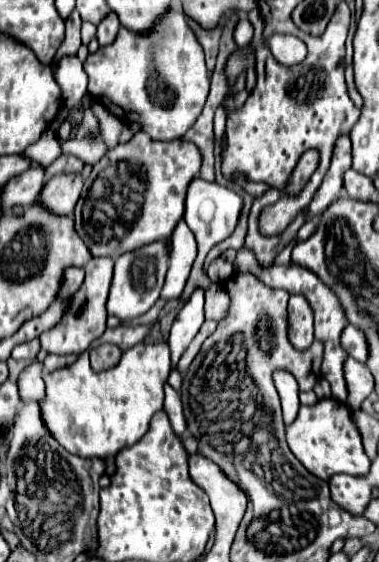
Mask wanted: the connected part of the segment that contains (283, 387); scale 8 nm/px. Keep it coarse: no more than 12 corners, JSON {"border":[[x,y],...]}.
{"border":[[275,371],[283,421],[291,425],[299,411],[299,387],[293,375]]}

